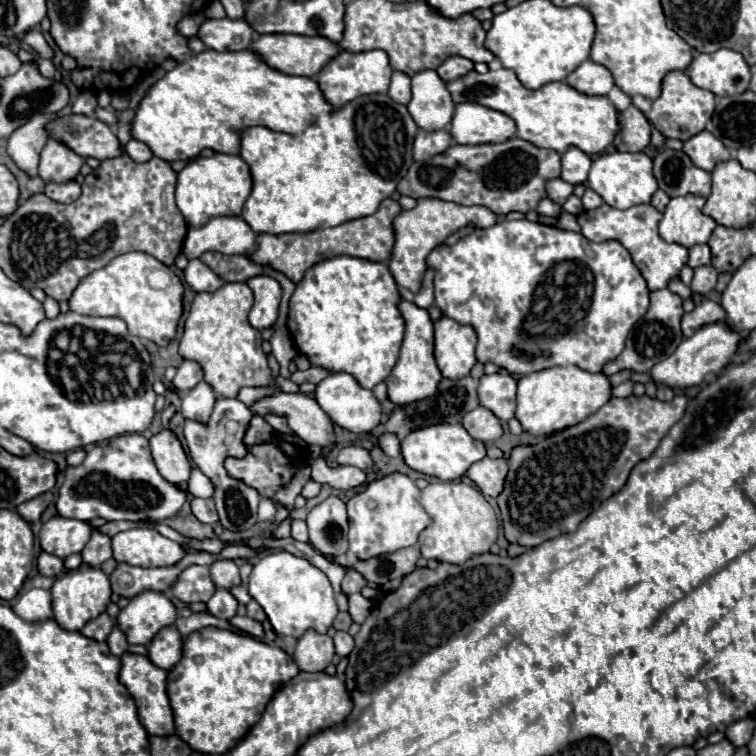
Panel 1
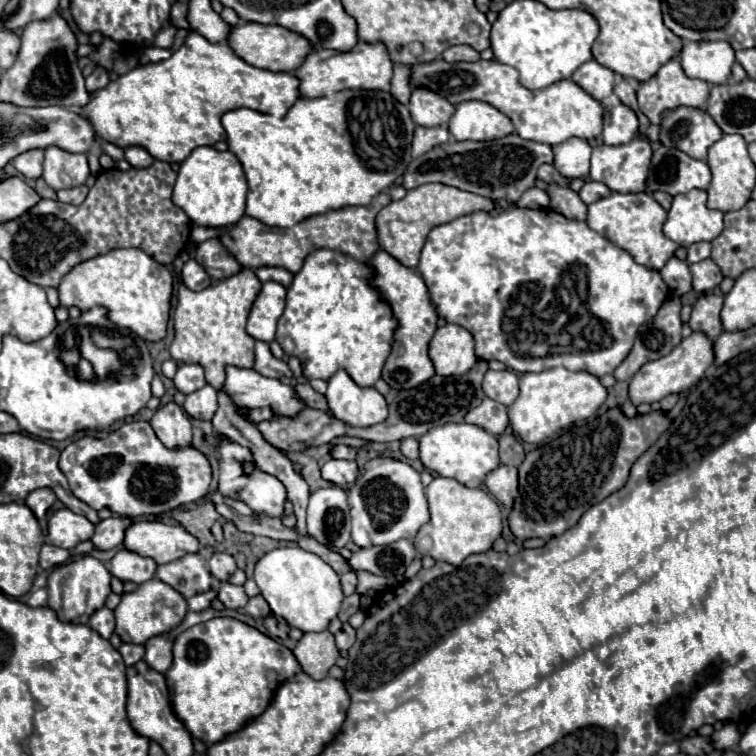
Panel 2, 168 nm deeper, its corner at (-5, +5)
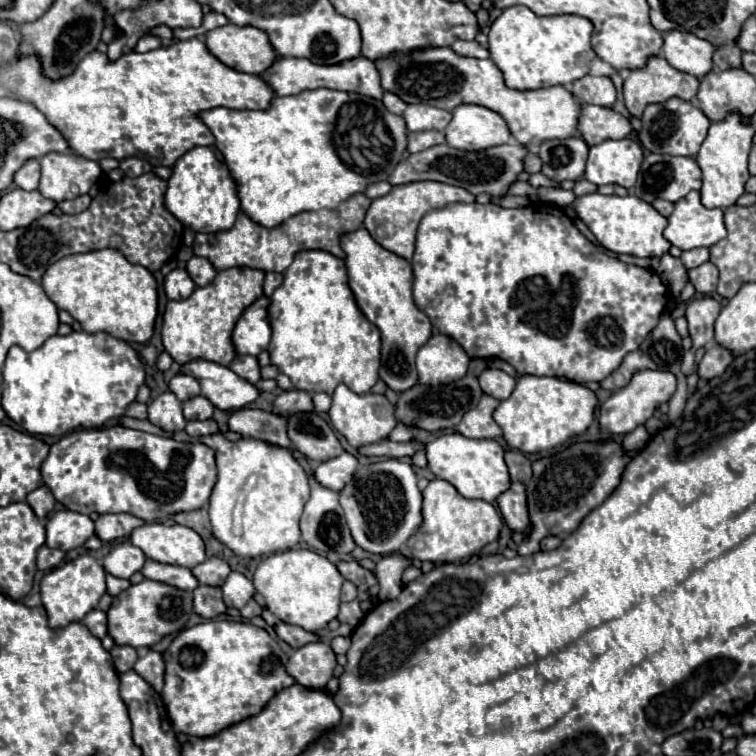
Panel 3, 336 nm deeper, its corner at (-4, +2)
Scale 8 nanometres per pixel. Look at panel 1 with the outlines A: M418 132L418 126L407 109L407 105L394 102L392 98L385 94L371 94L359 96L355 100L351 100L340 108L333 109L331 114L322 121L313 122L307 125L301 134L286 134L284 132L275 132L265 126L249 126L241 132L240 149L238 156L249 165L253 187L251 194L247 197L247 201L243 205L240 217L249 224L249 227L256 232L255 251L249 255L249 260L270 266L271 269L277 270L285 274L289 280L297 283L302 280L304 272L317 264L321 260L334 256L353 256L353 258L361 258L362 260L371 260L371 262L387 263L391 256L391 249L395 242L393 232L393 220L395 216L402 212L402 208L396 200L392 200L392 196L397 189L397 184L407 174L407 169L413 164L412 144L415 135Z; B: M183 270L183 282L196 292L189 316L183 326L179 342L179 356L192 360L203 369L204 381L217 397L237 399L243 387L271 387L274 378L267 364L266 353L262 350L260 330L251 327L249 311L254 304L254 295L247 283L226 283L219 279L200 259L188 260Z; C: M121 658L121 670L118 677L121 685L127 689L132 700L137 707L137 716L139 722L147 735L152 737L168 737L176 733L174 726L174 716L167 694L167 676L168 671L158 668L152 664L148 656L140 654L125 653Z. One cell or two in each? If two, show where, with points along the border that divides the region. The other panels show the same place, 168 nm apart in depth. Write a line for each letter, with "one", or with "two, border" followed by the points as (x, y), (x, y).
A: two, border (389, 197), (368, 215), (348, 219), (331, 227), (311, 231), (257, 234)
B: two, border (225, 283), (213, 291), (197, 293)
C: one

